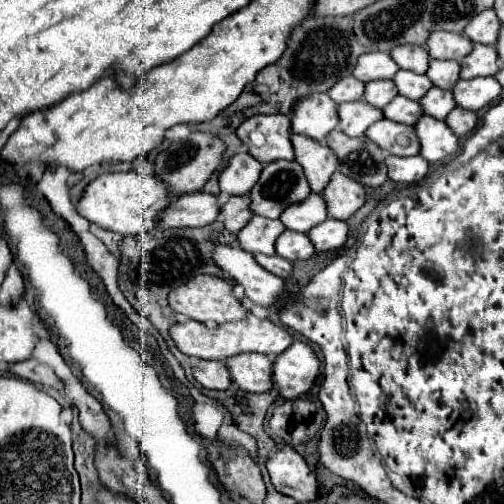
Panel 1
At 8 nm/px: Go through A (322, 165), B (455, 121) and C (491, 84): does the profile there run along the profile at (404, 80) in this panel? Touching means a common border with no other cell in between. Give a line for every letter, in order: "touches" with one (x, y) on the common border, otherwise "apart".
A: apart
B: apart
C: apart

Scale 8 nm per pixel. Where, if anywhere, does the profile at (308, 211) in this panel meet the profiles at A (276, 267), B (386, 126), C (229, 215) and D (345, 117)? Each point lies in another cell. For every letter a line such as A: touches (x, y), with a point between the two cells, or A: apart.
A: apart
B: apart
C: apart
D: apart

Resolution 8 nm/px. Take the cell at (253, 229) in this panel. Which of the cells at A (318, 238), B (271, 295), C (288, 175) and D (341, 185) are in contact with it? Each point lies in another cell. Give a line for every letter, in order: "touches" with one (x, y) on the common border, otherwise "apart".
A: apart
B: touches (245, 249)
C: touches (265, 217)
D: apart

